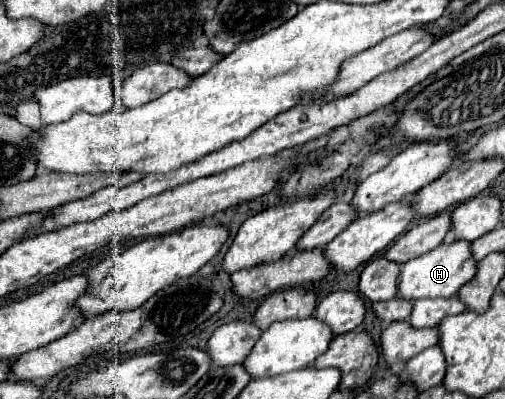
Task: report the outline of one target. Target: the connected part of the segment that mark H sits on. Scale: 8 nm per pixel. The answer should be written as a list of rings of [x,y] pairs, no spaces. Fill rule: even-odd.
[[[453,242],[453,244],[439,244],[435,250],[425,252],[419,258],[413,258],[401,266],[397,296],[403,300],[415,302],[421,298],[451,298],[457,290],[475,276],[475,262],[471,260],[469,242]]]

